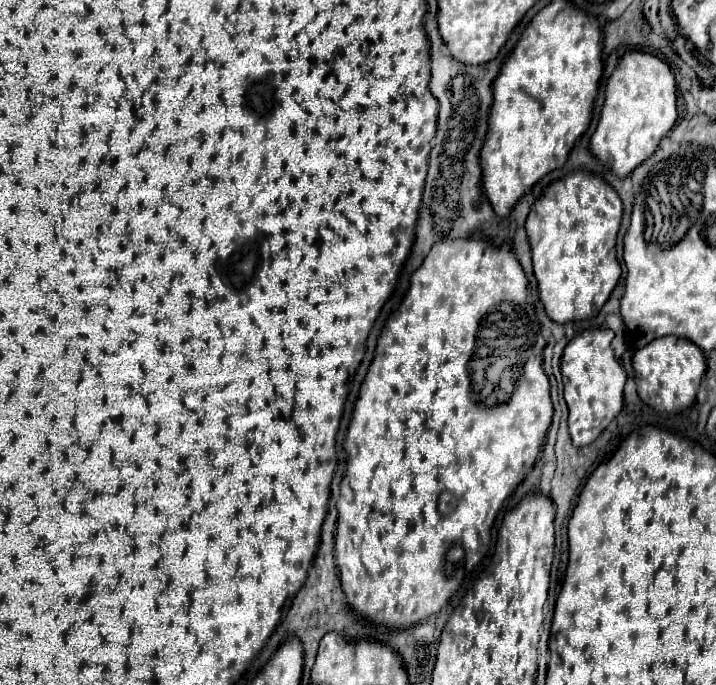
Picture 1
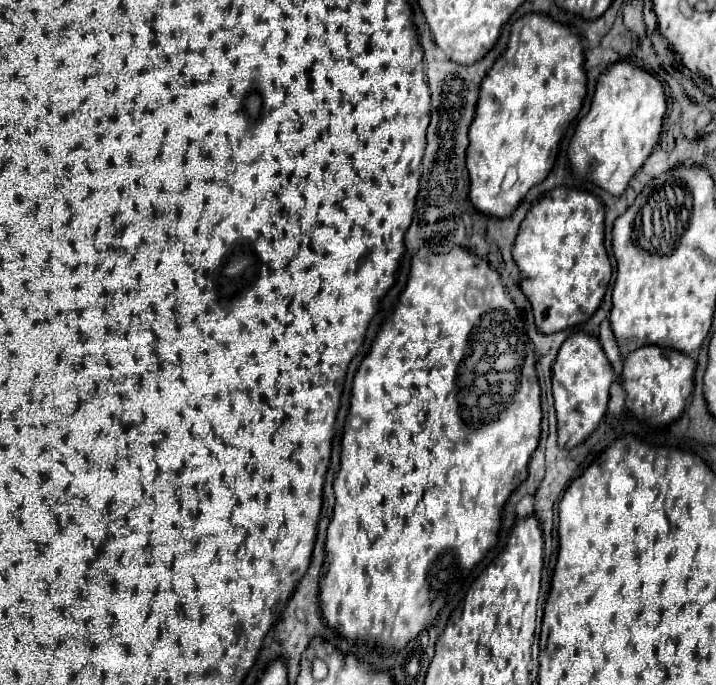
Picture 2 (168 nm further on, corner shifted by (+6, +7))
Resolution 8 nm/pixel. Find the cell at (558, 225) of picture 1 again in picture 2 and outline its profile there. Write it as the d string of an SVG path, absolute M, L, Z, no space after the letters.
M558 186L532 204L526 218L522 220L512 254L520 268L520 284L532 304L534 320L540 332L552 334L582 324L600 306L612 276L612 264L604 248L604 214L604 202L594 192Z

